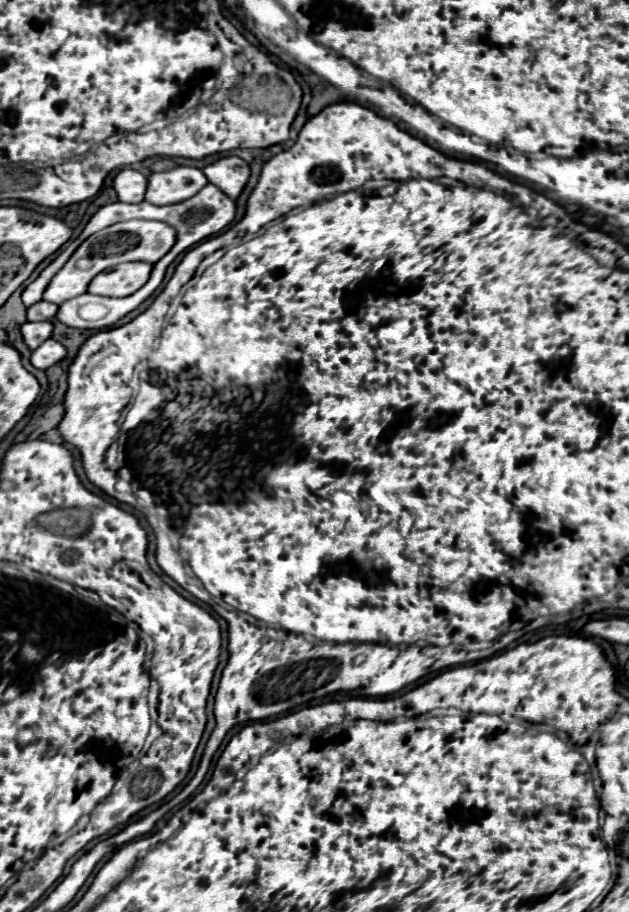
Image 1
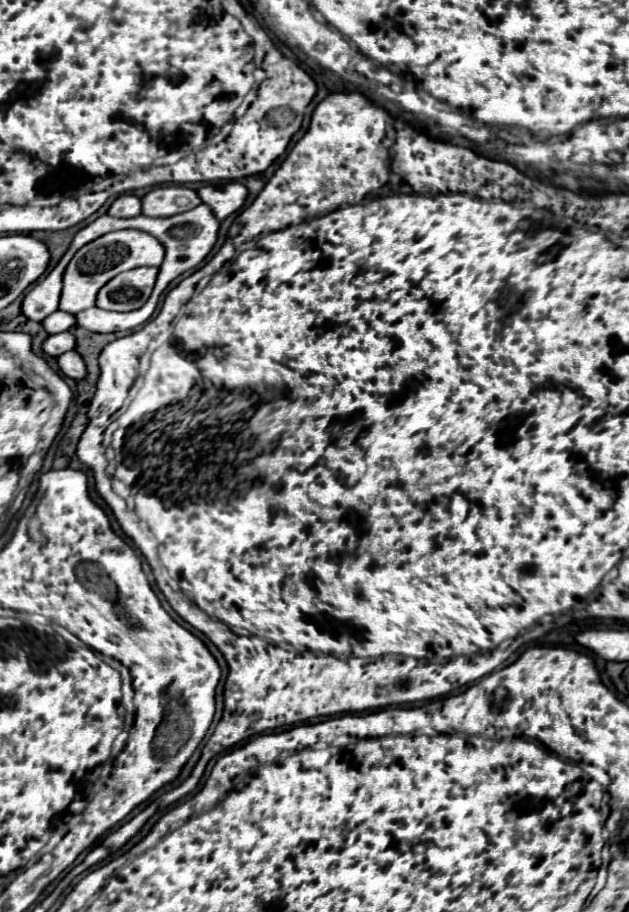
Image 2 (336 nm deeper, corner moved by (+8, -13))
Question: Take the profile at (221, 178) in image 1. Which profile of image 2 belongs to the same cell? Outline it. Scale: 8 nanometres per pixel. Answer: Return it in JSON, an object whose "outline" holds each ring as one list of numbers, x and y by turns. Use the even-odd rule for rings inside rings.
{"outline":[[237,181,225,185,205,185,197,193,201,201,213,209,213,215,219,221,239,211,247,199,247,187]]}

